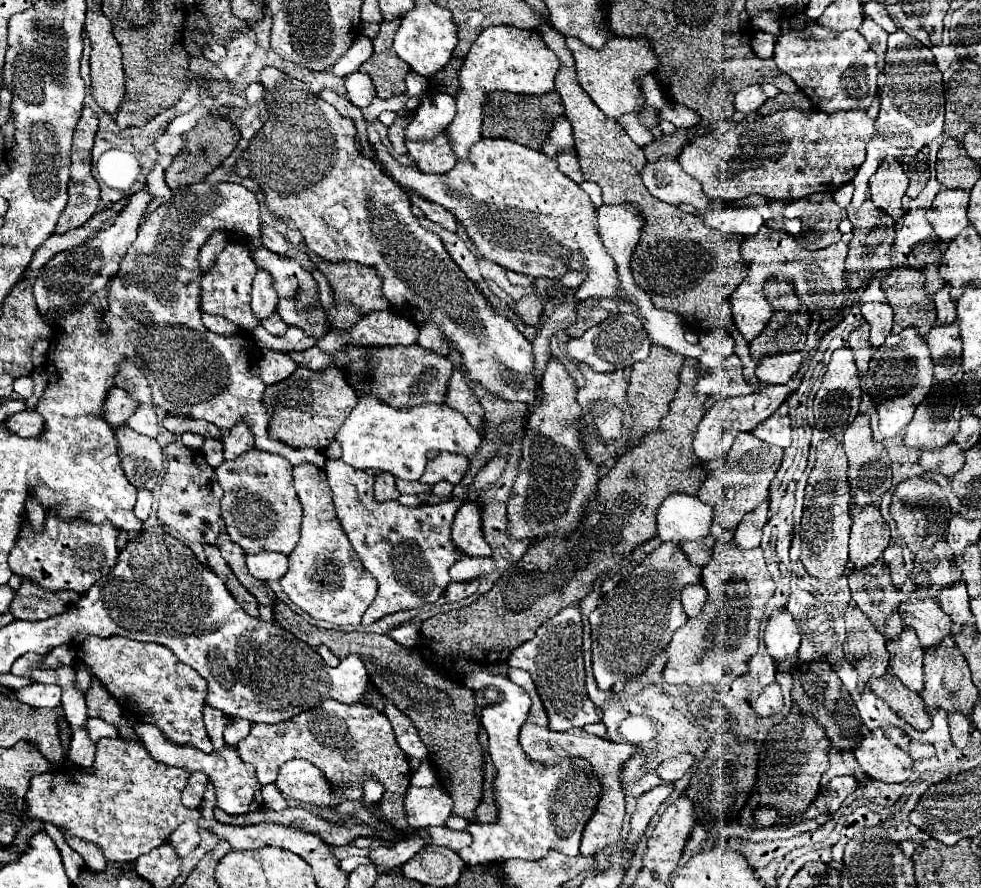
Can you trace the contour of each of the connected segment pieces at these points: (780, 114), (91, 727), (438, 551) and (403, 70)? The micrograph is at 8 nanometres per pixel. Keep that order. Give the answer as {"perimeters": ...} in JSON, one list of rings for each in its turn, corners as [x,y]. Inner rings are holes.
{"perimeters":[[[[820,109],[800,111],[776,111],[764,117],[758,117],[748,123],[740,123],[730,131],[712,131],[696,141],[688,143],[678,163],[682,169],[702,183],[702,189],[714,201],[736,201],[748,197],[750,193],[760,193],[768,199],[802,199],[816,191],[836,191],[844,183],[850,183],[858,171],[858,165],[866,159],[866,145],[872,139],[874,121],[866,115],[866,111],[840,111],[840,113],[824,113]]],[[[90,717],[88,719],[88,735],[92,741],[98,741],[100,737],[116,737],[118,731],[112,725],[108,725],[106,721],[102,721],[100,717]]],[[[326,457],[324,471],[328,477],[328,485],[334,497],[336,515],[340,519],[340,525],[344,527],[344,533],[350,539],[350,545],[358,553],[362,565],[376,577],[378,581],[378,595],[372,601],[372,605],[366,609],[362,617],[362,625],[370,625],[390,613],[398,613],[404,609],[420,609],[424,605],[436,603],[440,595],[444,593],[446,585],[450,583],[448,569],[458,559],[458,547],[454,545],[450,533],[452,533],[452,521],[462,505],[462,499],[448,499],[440,501],[436,505],[418,505],[418,507],[404,507],[398,501],[386,501],[380,503],[374,499],[374,477],[366,471],[356,471],[350,465],[346,465],[342,459],[330,459]]],[[[400,19],[380,25],[378,35],[372,39],[374,53],[358,69],[360,73],[370,75],[376,87],[376,95],[380,99],[406,93],[404,77],[408,75],[410,65],[400,61],[400,57],[396,57],[396,51],[392,49],[392,37],[396,35],[398,27],[400,27]]]]}

